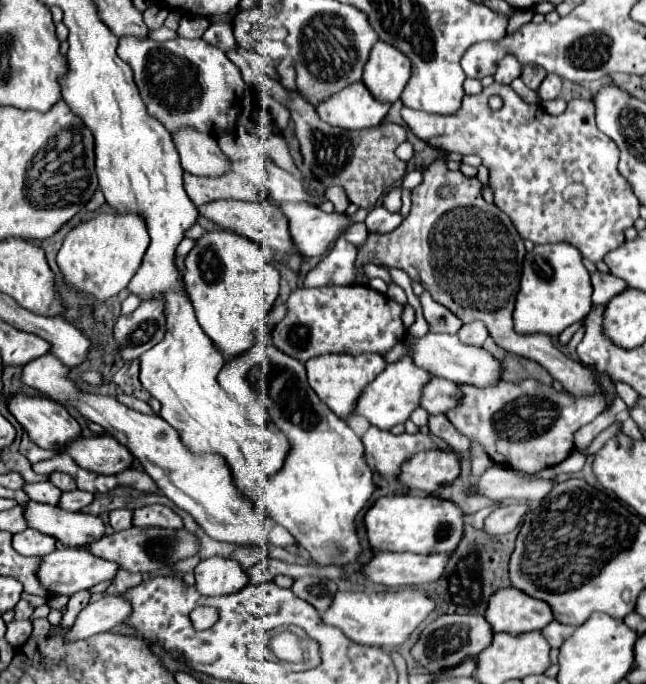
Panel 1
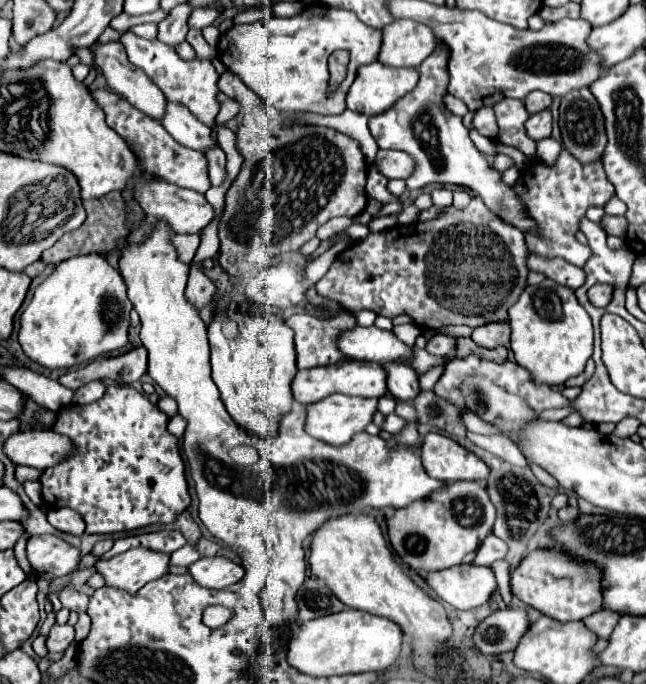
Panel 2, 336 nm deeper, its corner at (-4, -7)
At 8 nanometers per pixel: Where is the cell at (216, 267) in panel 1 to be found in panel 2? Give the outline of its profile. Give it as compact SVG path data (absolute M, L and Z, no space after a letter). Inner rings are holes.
M228 308L228 314L238 322L238 334L228 338L222 330L222 314L214 314L208 326L212 380L220 390L226 412L236 424L258 436L276 436L282 414L292 408L290 384L296 376L294 332L284 316L266 318L248 314L238 308Z

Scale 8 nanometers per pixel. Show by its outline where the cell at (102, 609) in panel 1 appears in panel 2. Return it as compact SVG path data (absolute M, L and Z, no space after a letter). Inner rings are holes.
M64 624L64 626L54 626L48 634L46 646L50 652L64 652L70 644L74 642L74 626Z

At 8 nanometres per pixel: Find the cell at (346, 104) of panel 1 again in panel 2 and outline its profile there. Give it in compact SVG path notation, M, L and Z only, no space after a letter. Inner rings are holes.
M372 62L362 68L358 68L358 76L352 82L348 94L346 94L346 108L352 112L360 112L366 116L380 116L388 112L406 92L410 92L418 84L418 70L396 70L396 68L386 68L384 64Z

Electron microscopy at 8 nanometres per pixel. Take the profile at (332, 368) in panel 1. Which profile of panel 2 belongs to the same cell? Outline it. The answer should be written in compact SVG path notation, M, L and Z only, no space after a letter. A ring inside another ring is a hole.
M342 360L338 364L310 368L310 370L298 370L298 374L292 380L292 394L294 400L302 406L314 404L330 394L346 394L346 396L362 396L362 398L382 398L386 394L386 370L378 364L360 362L360 360Z

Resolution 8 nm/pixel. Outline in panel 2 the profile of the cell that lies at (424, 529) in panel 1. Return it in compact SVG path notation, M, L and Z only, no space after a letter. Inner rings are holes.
M454 482L426 500L418 500L388 518L388 540L394 552L418 574L474 562L480 542L492 532L494 506L480 482Z

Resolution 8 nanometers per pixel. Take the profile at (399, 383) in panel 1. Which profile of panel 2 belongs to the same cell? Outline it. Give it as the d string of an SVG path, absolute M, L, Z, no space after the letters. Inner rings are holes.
M328 396L326 400L320 400L318 404L312 404L306 408L306 432L310 432L314 438L332 444L332 446L344 446L348 444L356 434L364 432L366 426L372 422L374 412L378 412L378 400L376 398L352 398L352 396Z

